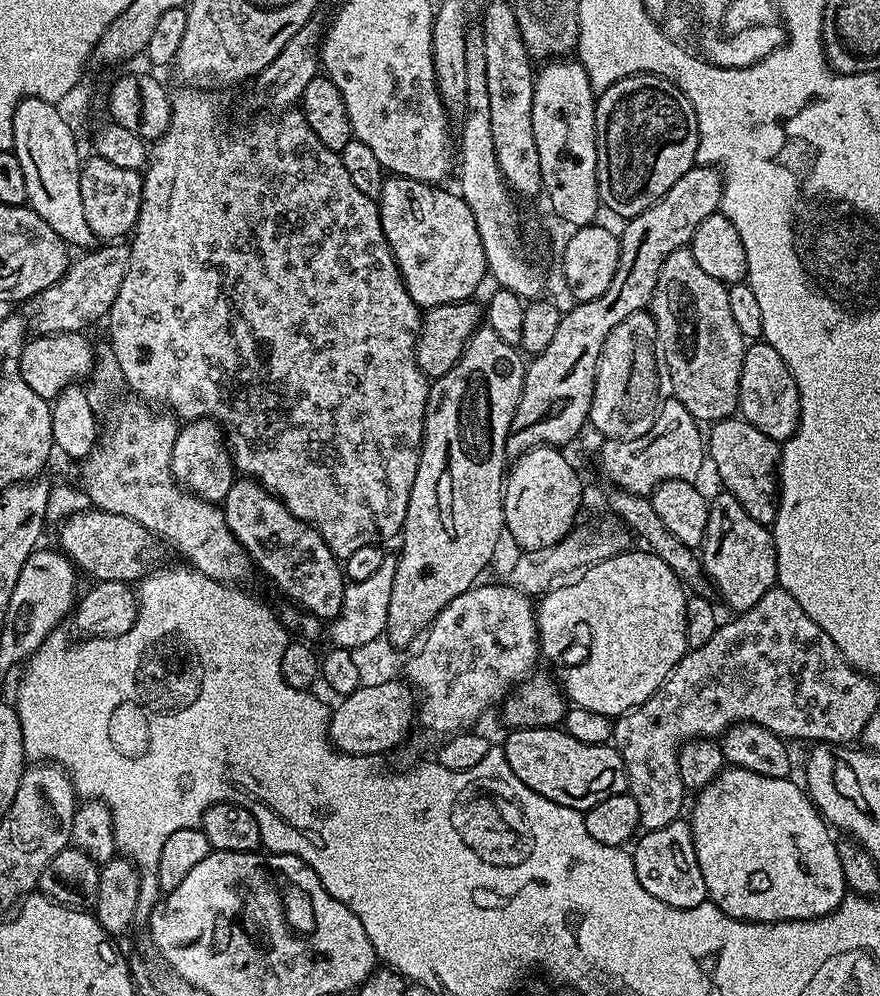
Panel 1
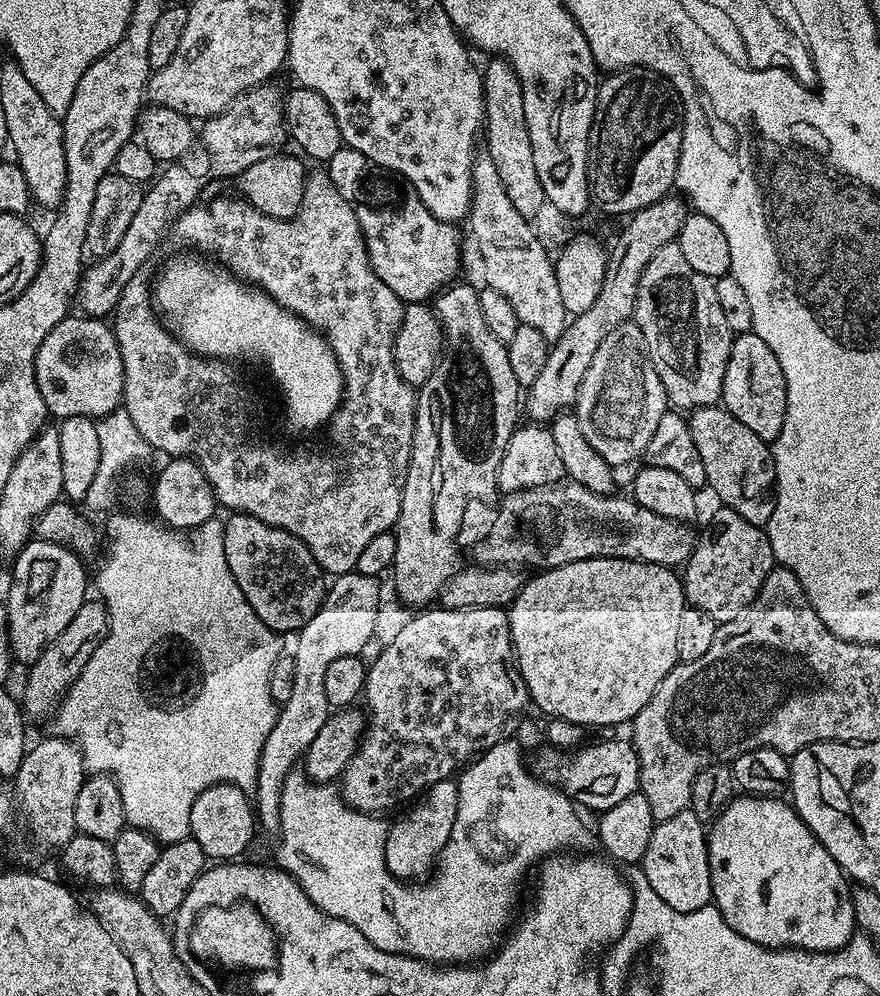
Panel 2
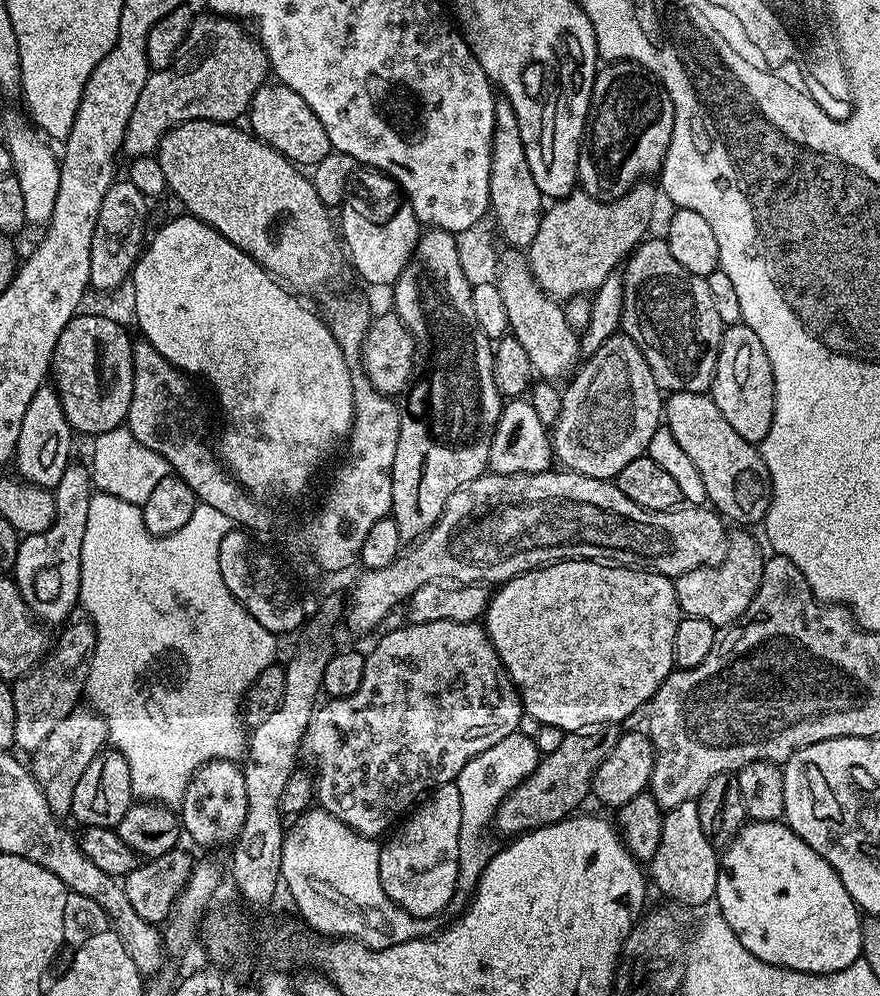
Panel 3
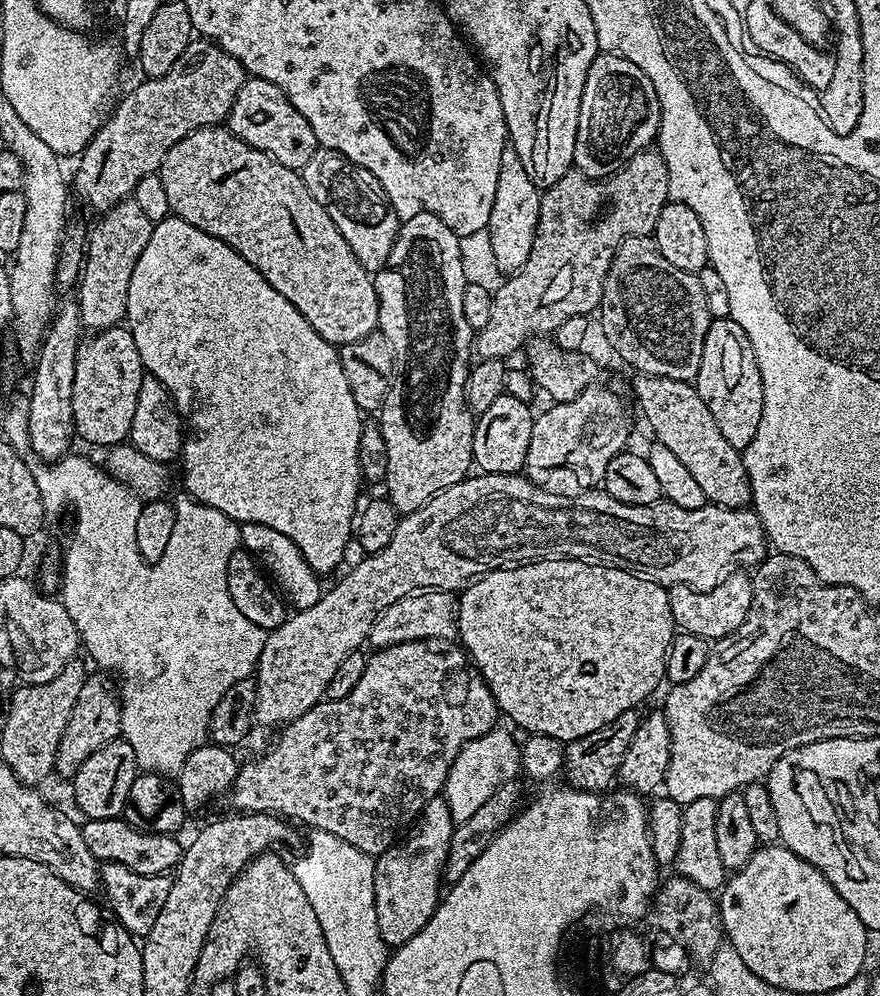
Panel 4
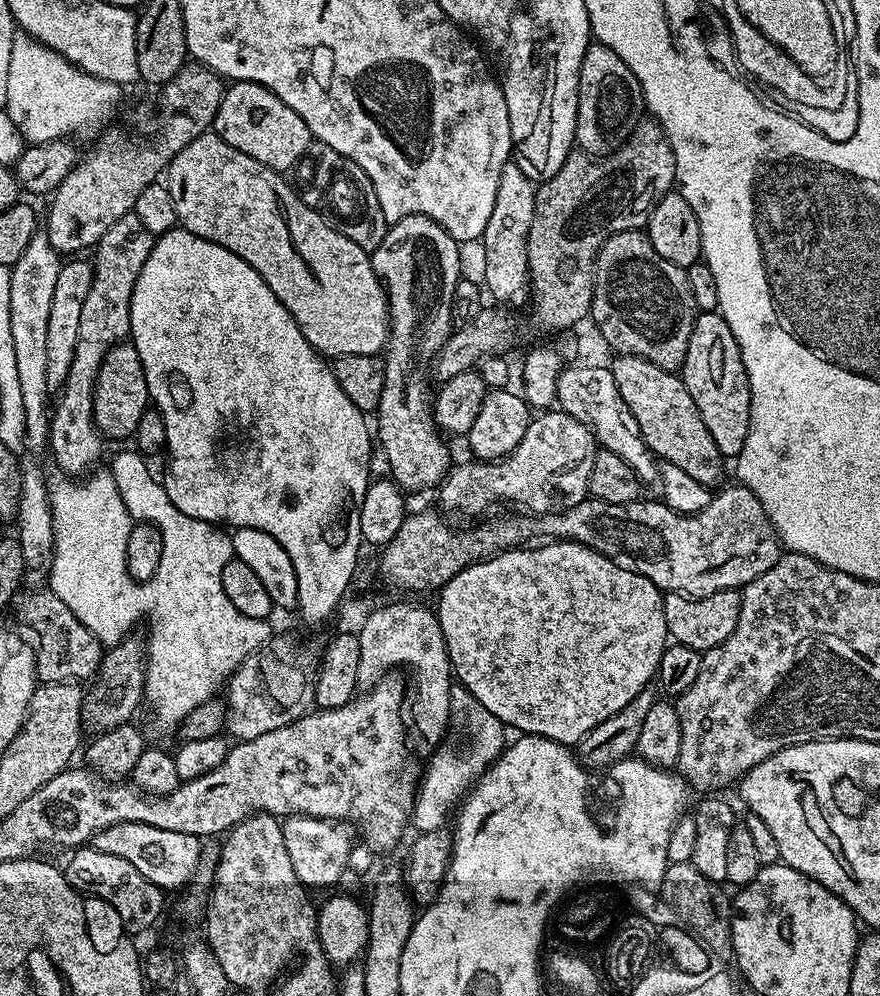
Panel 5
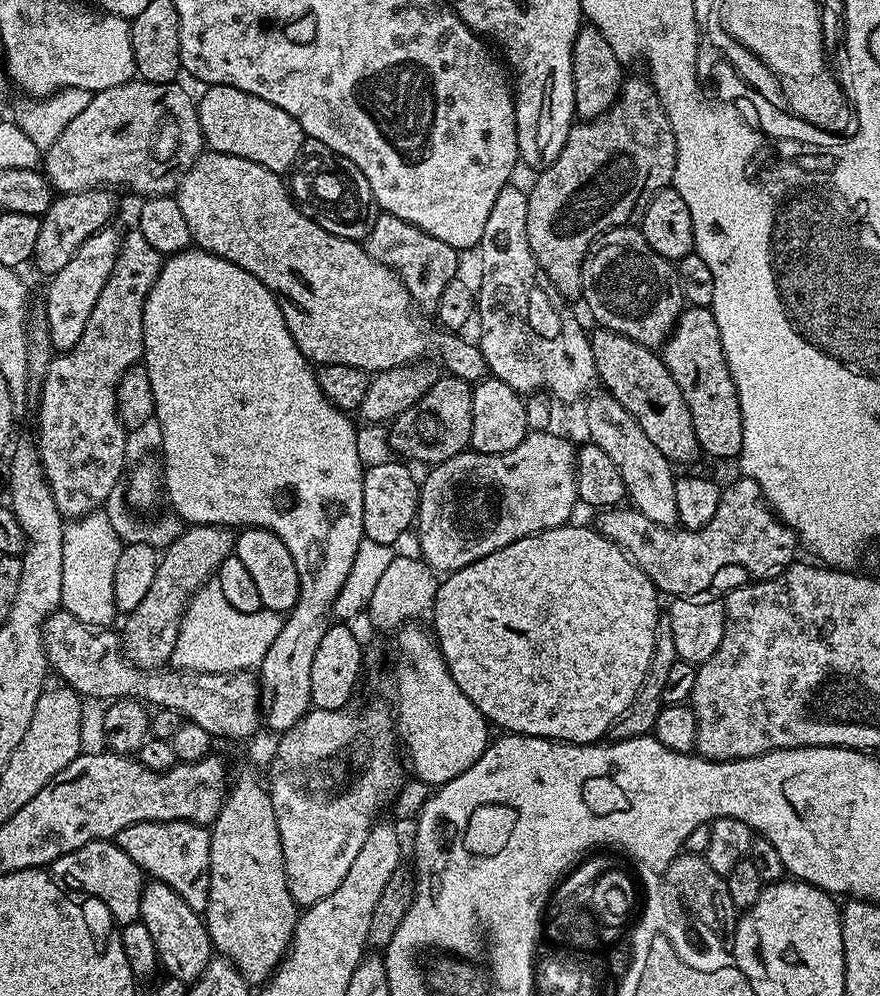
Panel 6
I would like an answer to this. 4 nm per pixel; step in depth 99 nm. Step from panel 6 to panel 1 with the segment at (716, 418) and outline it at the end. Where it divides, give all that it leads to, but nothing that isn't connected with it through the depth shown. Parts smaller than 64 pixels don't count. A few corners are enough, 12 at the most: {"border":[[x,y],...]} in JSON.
{"border":[[774,346],[745,347],[739,415],[783,442],[800,425],[798,386]]}

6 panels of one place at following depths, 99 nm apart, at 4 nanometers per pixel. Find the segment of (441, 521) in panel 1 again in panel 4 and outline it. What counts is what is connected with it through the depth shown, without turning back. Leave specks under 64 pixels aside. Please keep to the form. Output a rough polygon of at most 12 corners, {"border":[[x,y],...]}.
{"border":[[403,221],[375,273],[396,370],[382,484],[416,512],[473,471],[461,237]]}

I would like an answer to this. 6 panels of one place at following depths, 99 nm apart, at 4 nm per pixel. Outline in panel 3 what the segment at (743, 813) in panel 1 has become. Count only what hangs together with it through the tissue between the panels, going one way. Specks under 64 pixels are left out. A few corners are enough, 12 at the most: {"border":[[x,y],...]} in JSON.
{"border":[[780,820],[720,856],[718,915],[762,962],[862,956],[842,878]]}

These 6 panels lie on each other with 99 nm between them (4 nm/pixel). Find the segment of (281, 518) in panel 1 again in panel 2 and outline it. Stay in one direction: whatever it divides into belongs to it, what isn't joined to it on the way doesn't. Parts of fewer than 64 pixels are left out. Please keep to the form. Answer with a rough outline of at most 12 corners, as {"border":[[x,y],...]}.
{"border":[[232,514],[224,553],[277,634],[303,628],[326,584],[285,528]]}

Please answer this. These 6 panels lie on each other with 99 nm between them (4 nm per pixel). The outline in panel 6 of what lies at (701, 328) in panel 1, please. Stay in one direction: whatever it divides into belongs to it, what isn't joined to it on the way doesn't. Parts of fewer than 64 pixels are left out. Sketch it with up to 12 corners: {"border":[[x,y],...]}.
{"border":[[636,226],[582,266],[599,327],[656,350],[686,307],[676,264]]}

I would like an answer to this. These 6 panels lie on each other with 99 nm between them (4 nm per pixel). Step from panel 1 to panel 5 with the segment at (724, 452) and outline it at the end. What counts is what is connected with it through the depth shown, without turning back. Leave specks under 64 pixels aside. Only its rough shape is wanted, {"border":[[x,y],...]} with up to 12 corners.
{"border":[[610,369],[653,455],[715,486],[726,460],[683,379]]}

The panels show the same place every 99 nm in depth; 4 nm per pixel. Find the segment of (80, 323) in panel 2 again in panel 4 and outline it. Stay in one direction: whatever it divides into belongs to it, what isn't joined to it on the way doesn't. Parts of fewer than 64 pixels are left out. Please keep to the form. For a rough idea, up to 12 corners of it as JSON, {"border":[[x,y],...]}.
{"border":[[127,327],[81,339],[75,435],[103,450],[132,435],[146,375]]}

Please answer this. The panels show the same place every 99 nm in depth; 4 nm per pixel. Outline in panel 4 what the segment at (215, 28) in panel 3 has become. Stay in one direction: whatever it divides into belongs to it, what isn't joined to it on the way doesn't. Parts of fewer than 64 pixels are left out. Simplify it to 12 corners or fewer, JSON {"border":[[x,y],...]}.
{"border":[[194,38],[141,79],[78,157],[73,191],[97,213],[220,126],[244,67]]}

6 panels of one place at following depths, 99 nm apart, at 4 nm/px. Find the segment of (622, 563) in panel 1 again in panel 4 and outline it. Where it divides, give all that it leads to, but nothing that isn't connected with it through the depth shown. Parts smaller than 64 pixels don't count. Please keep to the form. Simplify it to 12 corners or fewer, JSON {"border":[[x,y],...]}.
{"border":[[586,560],[477,576],[454,628],[525,733],[665,679],[668,588]]}

